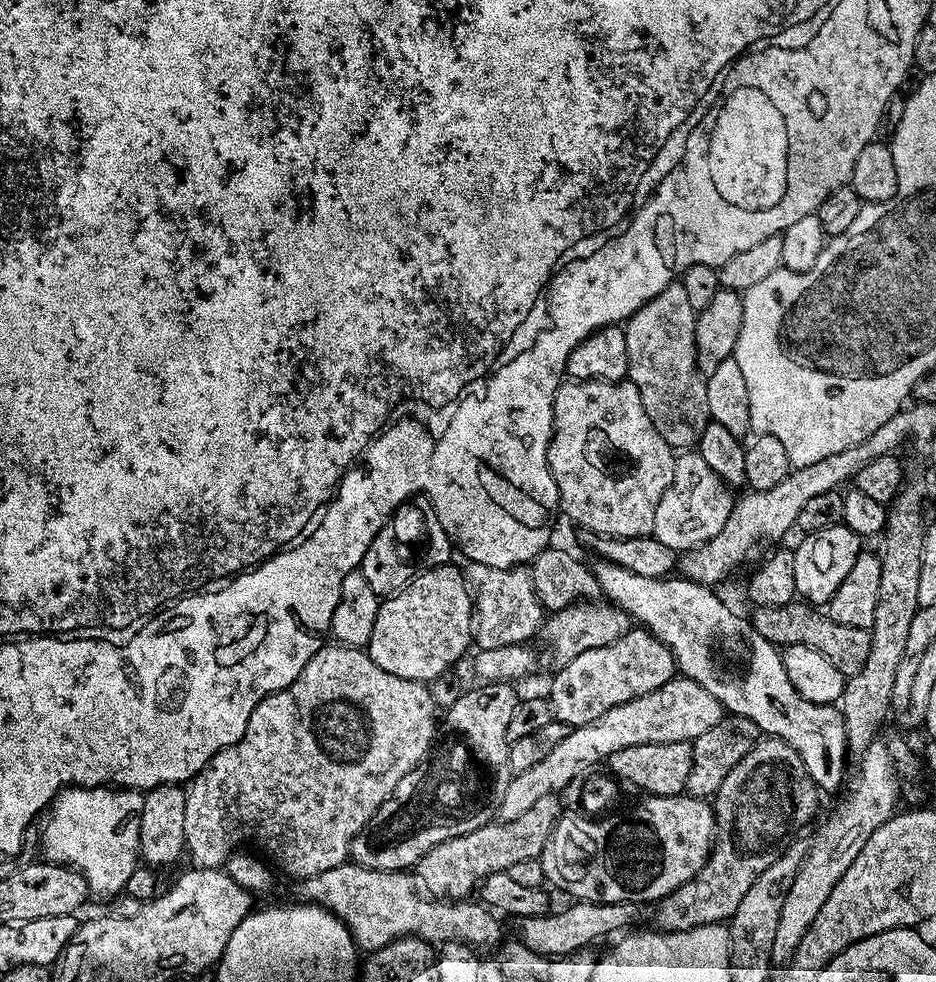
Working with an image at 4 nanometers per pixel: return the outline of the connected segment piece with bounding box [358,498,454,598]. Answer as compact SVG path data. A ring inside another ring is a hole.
M416 498L396 507L382 530L378 530L374 542L370 542L370 550L366 550L358 570L366 582L370 582L370 590L374 590L376 596L387 598L399 588L406 587L413 576L419 576L429 568L453 563L452 552L454 556L452 539L446 534L431 503L427 499Z

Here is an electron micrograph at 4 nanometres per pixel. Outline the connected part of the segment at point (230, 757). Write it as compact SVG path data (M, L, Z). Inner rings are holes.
M339 642L325 643L324 647L314 654L314 658L306 662L302 674L298 674L298 678L294 678L290 686L262 698L262 702L254 706L254 714L250 714L250 722L246 722L246 734L242 734L240 741L234 746L218 750L218 754L210 758L208 765L198 775L192 777L186 788L188 797L184 847L187 855L189 857L192 855L191 863L197 868L223 869L233 852L251 846L265 861L271 862L277 869L280 867L288 876L303 878L322 874L326 870L334 870L334 866L343 864L349 859L353 838L370 822L370 818L374 818L382 802L386 802L386 798L392 796L394 786L398 786L398 782L402 782L402 778L406 778L410 770L420 765L420 761L428 755L437 736L438 709L427 683L410 678L398 678L398 674L386 674L382 666L377 666L369 658L364 648L350 648L347 644Z

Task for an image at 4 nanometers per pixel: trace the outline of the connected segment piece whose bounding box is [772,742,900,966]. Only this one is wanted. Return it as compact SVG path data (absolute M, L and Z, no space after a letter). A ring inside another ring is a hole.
M872 743L866 750L866 754L859 757L858 764L860 764L860 777L857 778L852 793L833 812L832 817L817 830L816 837L810 840L808 857L804 859L798 870L798 878L794 878L794 886L790 886L790 894L786 894L782 915L778 917L778 931L774 933L773 965L783 966L792 961L794 950L798 950L798 942L802 942L802 934L806 934L806 930L810 930L810 922L814 922L814 918L818 918L818 910L822 910L826 898L830 898L830 890L834 890L834 886L838 886L838 878L842 878L842 874L846 874L846 870L850 870L850 862L854 862L854 858L858 858L858 850L862 850L862 846L866 846L866 838L870 838L870 834L874 834L874 830L878 830L878 826L882 826L882 822L889 820L897 811L896 798L900 792L899 786L896 785L898 775L895 766L891 764L889 751L886 750L884 743Z

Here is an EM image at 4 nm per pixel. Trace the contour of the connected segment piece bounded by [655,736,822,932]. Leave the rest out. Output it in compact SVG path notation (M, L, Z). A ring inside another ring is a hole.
M764 736L726 774L726 782L716 791L716 837L708 860L678 890L674 890L655 905L655 927L662 932L688 932L707 924L724 924L731 921L734 910L758 874L770 866L788 847L799 828L804 828L816 816L816 807L822 799L812 781L798 750L777 736Z

